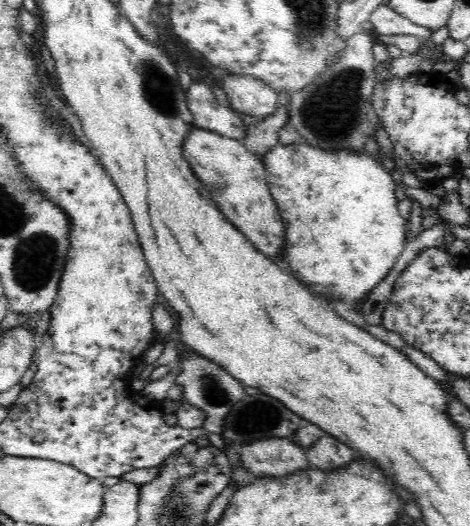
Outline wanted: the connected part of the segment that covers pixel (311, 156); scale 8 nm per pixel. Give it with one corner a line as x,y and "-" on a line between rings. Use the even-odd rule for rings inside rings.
278,143
278,147
270,149
270,153
266,152
263,156
266,163
266,173
268,173
268,187
278,203
278,211
282,215
282,221
286,223
286,247
282,251
282,259
288,263
288,267
292,269
294,277
298,277
300,281
306,283
314,283
320,285
322,289
326,287
328,293
322,293
324,297
332,297
332,295
344,295
349,301
365,300
368,295
384,277
390,273
394,267
398,257
404,251
407,244
405,225
406,219
400,216
398,212
398,199
396,198
396,183
394,183
391,172
382,166
378,157
371,156
366,153
350,153
350,151
322,151
318,147
310,147
306,143
294,143
294,145
282,145

